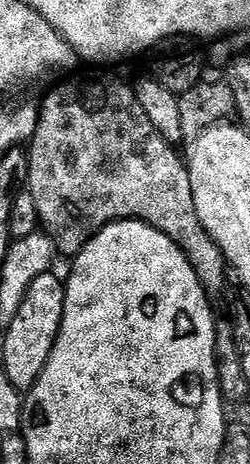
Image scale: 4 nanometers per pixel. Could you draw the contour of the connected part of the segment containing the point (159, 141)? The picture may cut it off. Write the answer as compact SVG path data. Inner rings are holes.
M111 75L66 79L59 81L64 83L56 82L50 88L52 91L48 90L42 96L37 129L29 140L29 173L25 187L31 193L39 214L39 227L55 244L60 256L74 257L101 228L111 223L120 223L123 219L148 223L153 229L165 233L173 245L180 247L189 265L193 265L208 299L219 305L227 287L227 275L229 279L227 258L221 249L217 249L217 241L213 241L201 225L201 217L197 217L191 175L187 172L184 156L179 156L175 152L178 150L167 143L157 129L153 129L153 121L149 121L145 109L141 109L130 82L122 83Z

